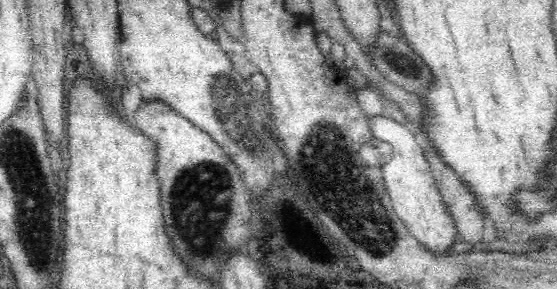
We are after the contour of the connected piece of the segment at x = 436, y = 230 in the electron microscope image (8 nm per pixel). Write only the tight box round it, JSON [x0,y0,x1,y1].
[368,114,458,254]

